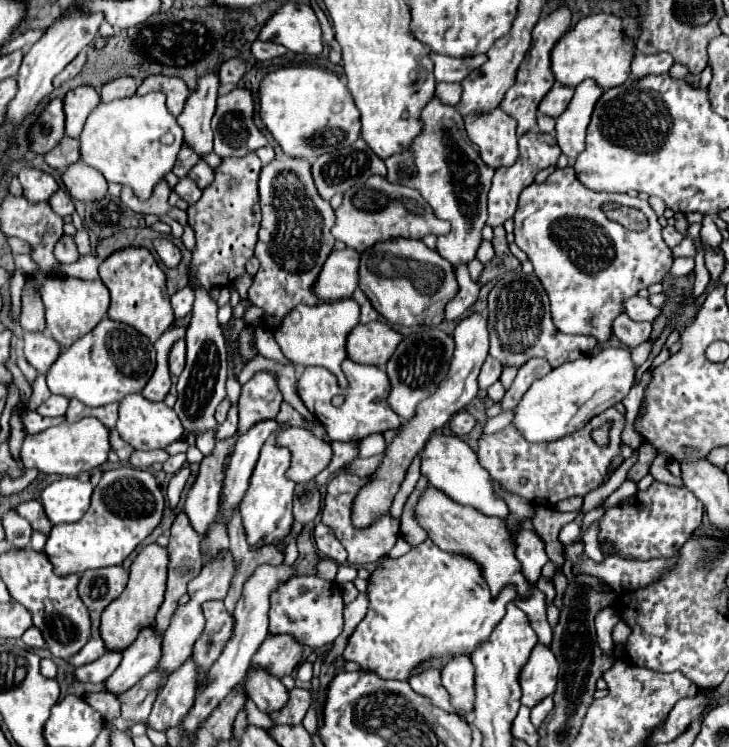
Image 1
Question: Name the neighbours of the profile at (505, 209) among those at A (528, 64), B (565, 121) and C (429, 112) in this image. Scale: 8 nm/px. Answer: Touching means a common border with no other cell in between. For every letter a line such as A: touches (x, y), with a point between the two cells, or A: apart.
A: touches (527, 131)
B: touches (558, 143)
C: touches (487, 196)

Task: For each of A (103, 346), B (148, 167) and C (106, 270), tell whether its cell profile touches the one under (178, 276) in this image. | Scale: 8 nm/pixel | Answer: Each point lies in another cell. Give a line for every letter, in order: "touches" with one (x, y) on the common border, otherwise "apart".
A: apart
B: apart
C: touches (165, 280)

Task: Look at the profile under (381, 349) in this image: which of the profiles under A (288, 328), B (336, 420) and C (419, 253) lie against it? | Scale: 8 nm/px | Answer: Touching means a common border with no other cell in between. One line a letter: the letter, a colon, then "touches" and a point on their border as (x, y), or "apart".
A: touches (347, 340)
B: touches (366, 364)
C: touches (385, 321)

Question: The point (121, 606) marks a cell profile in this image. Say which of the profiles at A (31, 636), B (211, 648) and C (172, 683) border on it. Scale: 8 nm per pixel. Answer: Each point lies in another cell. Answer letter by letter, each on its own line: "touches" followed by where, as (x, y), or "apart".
A: apart
B: apart
C: apart

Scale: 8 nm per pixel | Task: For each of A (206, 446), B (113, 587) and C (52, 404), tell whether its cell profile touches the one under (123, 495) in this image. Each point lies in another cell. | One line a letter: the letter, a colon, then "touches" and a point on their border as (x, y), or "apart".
A: apart
B: touches (100, 567)
C: apart

